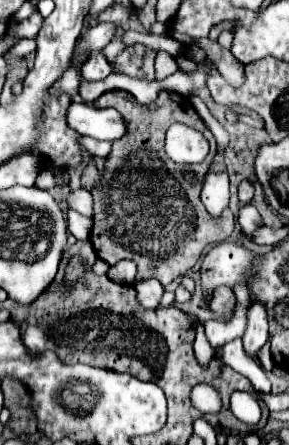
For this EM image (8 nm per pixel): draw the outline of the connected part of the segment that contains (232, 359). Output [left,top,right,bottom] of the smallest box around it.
[216,339,272,393]

